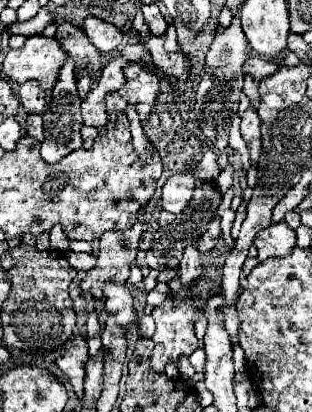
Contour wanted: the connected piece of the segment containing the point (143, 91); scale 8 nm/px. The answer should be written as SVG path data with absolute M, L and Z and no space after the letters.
M127 63L123 69L125 75L125 85L117 91L129 105L135 107L139 113L139 107L143 111L145 107L145 119L153 113L153 107L157 105L157 95L159 95L159 77L153 69L149 69L145 63Z

